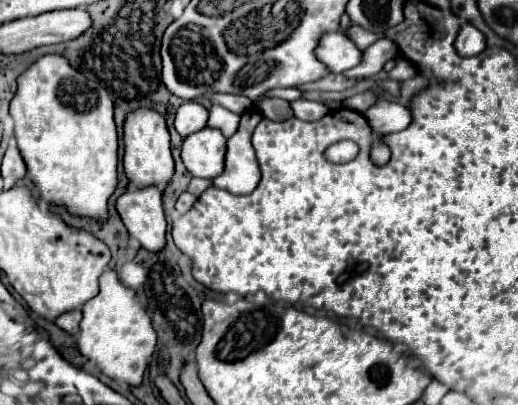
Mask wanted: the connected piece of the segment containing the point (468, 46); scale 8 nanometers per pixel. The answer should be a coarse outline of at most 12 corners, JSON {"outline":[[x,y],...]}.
{"outline":[[463,24],[455,40],[461,56],[485,50],[485,36],[473,24]]}

